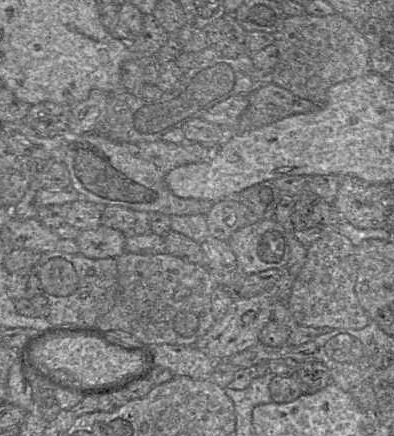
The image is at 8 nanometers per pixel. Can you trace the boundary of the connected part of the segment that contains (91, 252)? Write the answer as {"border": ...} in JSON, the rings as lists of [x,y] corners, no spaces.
{"border":[[[98,226],[94,229],[79,231],[75,242],[79,253],[91,259],[117,258],[125,250],[126,233],[117,229]]]}

